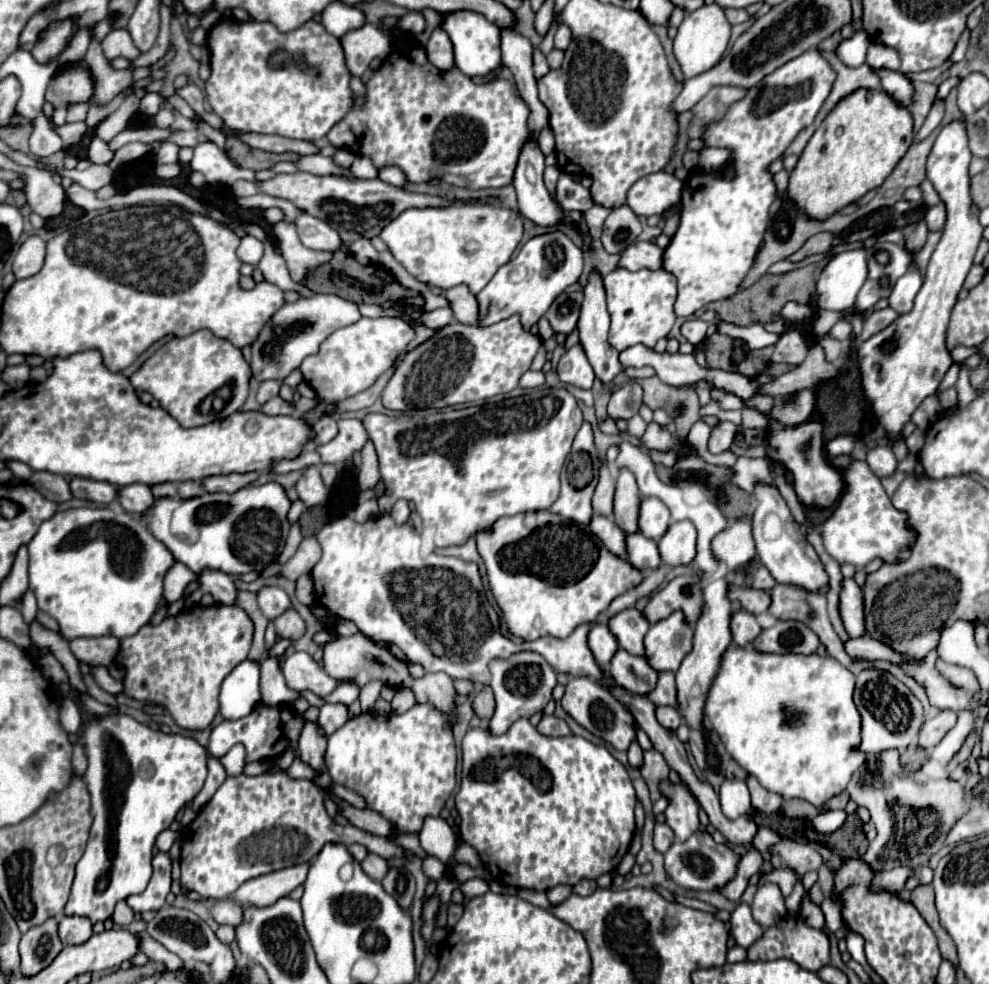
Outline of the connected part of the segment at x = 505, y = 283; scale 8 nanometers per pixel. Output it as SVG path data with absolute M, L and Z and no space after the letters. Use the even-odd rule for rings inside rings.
M561 230L531 238L519 254L501 266L491 282L477 294L479 320L477 326L497 324L513 314L521 318L521 326L531 330L539 318L549 310L553 300L575 284L583 270L583 250L577 248Z

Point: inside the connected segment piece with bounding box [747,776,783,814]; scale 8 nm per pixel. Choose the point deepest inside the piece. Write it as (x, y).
(763, 800)

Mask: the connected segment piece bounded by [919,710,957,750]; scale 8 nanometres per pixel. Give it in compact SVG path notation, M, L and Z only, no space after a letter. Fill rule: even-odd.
M939 710L933 718L929 718L919 734L919 744L923 748L931 748L935 744L941 742L941 738L955 726L957 722L957 714L953 710Z

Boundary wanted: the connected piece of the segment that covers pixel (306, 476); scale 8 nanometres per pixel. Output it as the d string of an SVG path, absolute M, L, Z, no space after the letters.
M309 466L309 468L303 472L301 480L297 482L297 492L299 492L299 500L301 500L307 508L313 508L313 506L319 506L319 504L325 504L325 502L327 502L329 490L327 490L327 486L323 484L317 466Z

